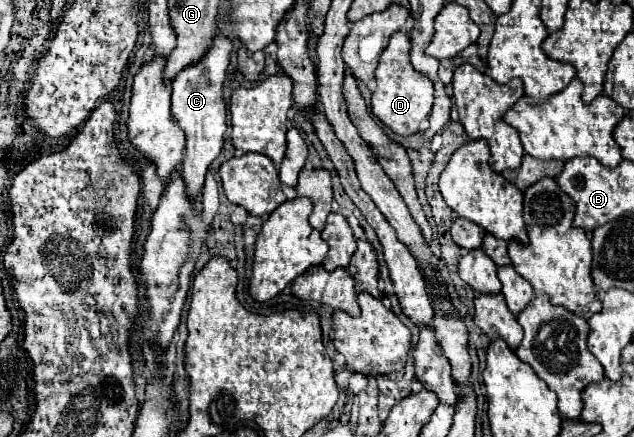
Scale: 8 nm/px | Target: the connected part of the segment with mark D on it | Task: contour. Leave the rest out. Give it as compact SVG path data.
M397 31L395 35L391 35L387 49L383 51L381 59L379 59L379 67L375 71L375 79L377 79L377 89L373 93L371 99L371 111L373 115L385 123L393 133L397 135L413 135L419 131L421 121L429 115L431 105L433 105L433 87L431 87L431 79L427 79L425 75L419 75L419 71L415 71L411 67L409 61L409 35Z

